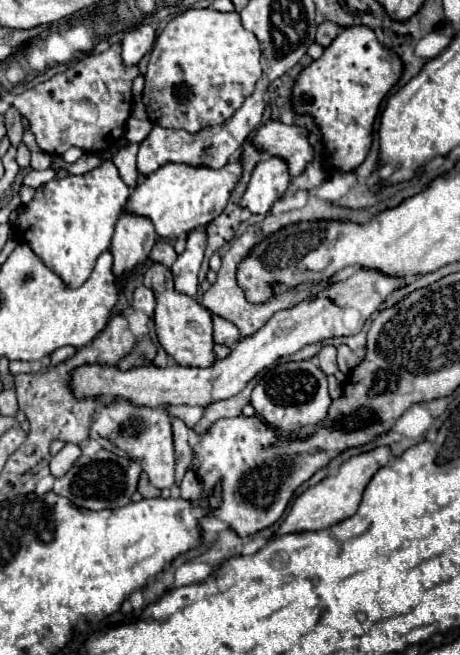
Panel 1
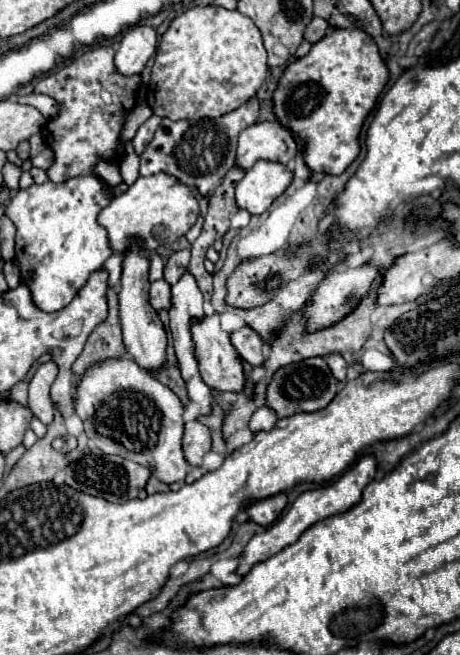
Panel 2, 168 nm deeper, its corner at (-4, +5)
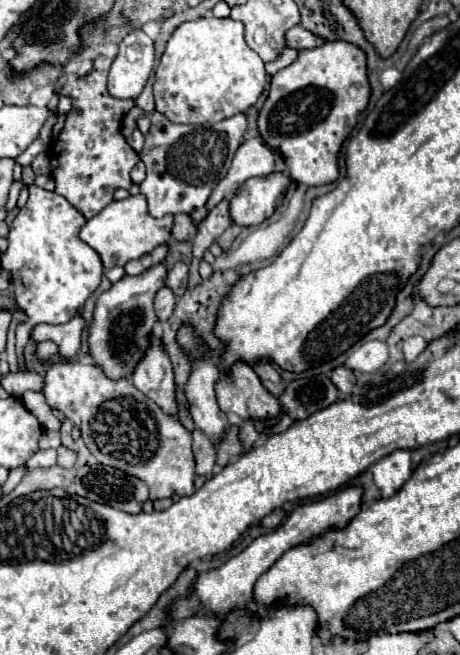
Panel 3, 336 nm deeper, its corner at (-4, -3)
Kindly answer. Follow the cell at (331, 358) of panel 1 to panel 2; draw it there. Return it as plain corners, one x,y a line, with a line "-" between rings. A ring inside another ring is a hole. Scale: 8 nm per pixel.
329,354
327,364
329,364
329,368
331,368
331,372
337,380
345,380
349,366
347,366
347,360
341,354

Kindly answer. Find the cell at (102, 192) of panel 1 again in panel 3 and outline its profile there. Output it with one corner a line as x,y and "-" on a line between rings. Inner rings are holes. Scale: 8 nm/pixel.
29,186
29,200
25,208
19,210
9,230
9,248
1,254
1,266
11,274
11,284
15,288
17,304
25,310
29,328
37,324
65,324
69,322
85,300
95,292
103,276
103,264
97,252
79,240
79,230
85,224
81,212
77,212
63,196
47,192
39,186

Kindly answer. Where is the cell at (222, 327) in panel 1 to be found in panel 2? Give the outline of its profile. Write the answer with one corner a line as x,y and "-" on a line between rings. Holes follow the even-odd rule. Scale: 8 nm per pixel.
249,326
235,330
229,334
231,336
231,344
237,348
239,356
245,358
251,366
261,366
265,360
265,344
259,338
259,334
255,330
251,330

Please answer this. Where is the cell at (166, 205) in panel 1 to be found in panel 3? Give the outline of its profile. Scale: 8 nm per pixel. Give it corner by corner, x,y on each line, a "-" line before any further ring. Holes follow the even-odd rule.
137,194
125,200
113,200
109,206
105,206
99,214
85,222
85,226
79,230
79,238
99,254
103,268
109,270
113,266
125,266
129,260
137,260
143,254
149,254
155,246
165,244
171,238
171,226
171,214
163,218
151,218
145,196

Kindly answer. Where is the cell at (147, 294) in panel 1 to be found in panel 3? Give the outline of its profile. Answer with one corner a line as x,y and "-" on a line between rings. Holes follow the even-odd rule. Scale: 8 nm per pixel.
165,286
157,292
157,296
155,296
155,314
161,322
165,322
173,314
175,302
177,302
177,296
171,292
171,288

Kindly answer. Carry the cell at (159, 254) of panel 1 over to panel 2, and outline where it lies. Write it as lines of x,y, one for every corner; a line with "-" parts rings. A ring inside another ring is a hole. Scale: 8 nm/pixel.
179,250
179,252
173,252
165,264
165,280
169,284
175,284
179,280
179,276
187,270
187,264
189,264
189,250

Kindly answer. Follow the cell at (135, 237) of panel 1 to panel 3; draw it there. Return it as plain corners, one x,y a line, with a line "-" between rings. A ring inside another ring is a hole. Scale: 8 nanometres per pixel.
151,340
151,348
137,364
133,374
133,386
149,396
165,414
177,416
173,368
167,352
157,340

